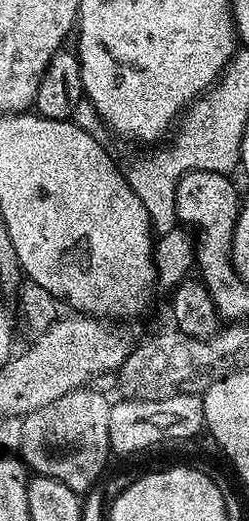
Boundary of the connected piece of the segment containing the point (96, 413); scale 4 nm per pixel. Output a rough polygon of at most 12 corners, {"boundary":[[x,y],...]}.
{"boundary":[[75,390],[19,426],[34,475],[85,496],[115,414]]}

